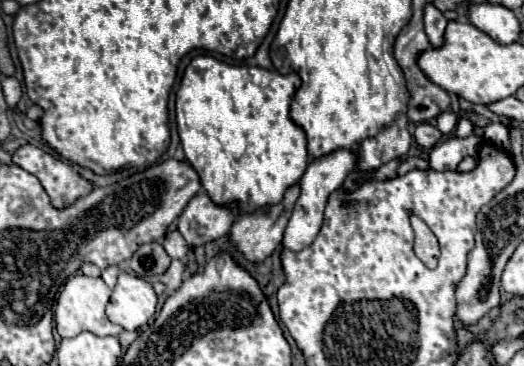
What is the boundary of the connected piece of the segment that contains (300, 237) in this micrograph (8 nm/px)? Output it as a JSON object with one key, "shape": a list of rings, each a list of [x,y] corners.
{"shape":[[[338,149],[338,151],[330,153],[330,155],[312,159],[310,167],[306,169],[306,173],[300,179],[300,197],[298,197],[294,209],[292,209],[292,217],[290,217],[288,227],[284,231],[284,239],[282,239],[284,247],[290,247],[292,251],[300,251],[300,249],[308,247],[316,239],[316,235],[318,235],[318,231],[322,227],[322,217],[324,217],[324,207],[326,207],[328,195],[332,191],[336,191],[338,187],[342,187],[344,179],[356,167],[356,161],[358,161],[358,157],[352,151],[346,151],[346,149]]]}

